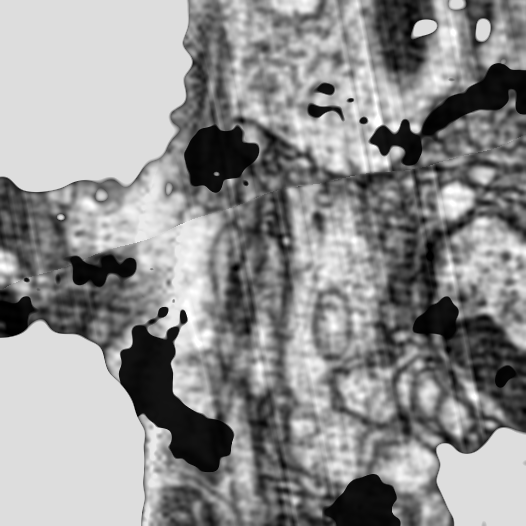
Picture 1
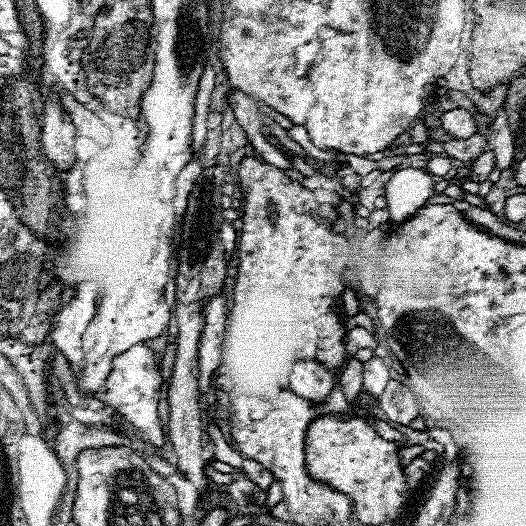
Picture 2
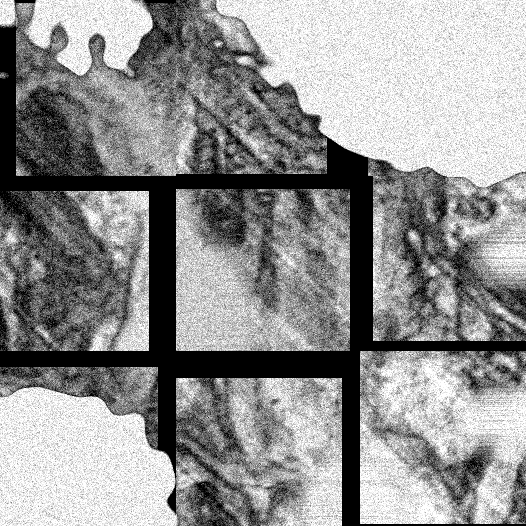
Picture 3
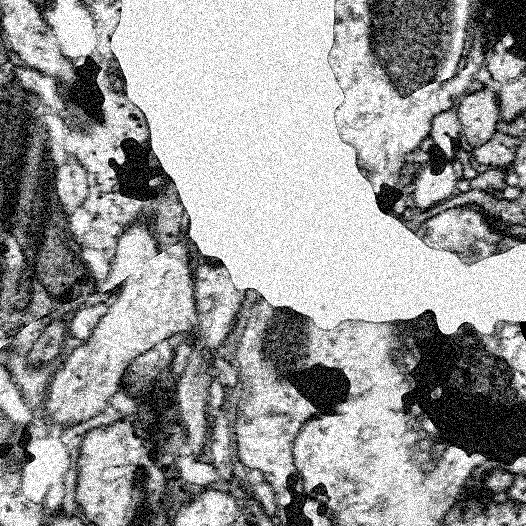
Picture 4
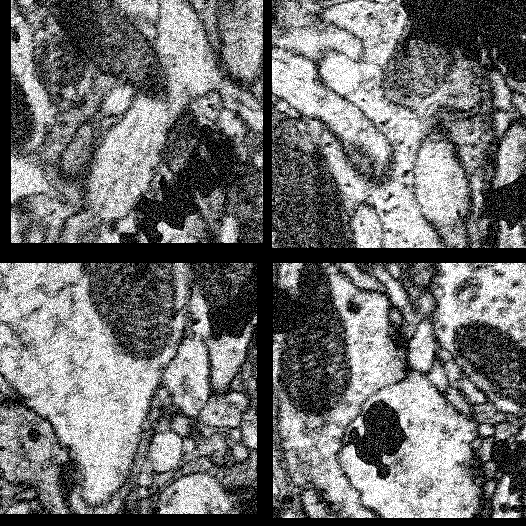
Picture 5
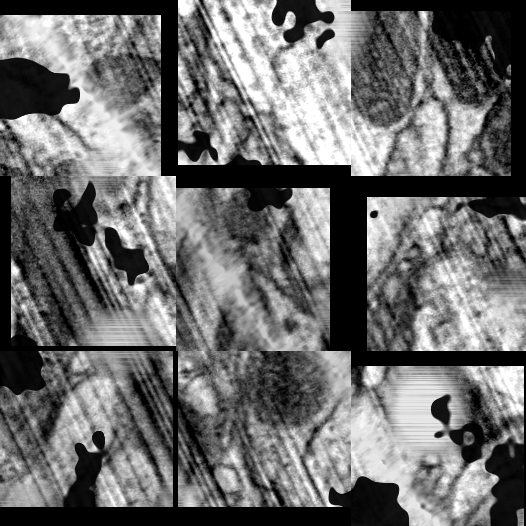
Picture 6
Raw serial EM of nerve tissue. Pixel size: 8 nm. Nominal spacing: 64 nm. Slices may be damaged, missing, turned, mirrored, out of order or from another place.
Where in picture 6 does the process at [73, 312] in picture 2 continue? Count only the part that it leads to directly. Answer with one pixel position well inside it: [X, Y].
[83, 361]

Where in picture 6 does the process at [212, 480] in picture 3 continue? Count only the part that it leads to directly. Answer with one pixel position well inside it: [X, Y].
[128, 479]

